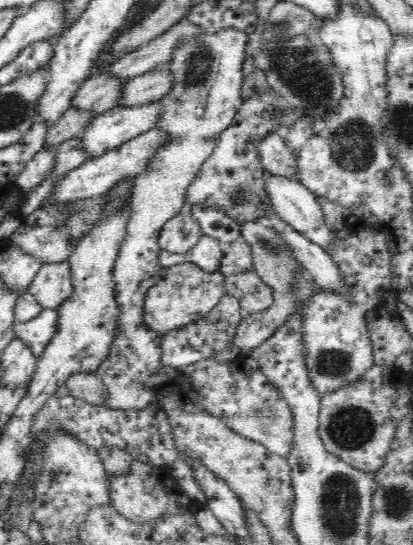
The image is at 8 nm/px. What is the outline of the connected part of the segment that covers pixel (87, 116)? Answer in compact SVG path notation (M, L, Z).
M80 108L67 109L61 118L52 127L49 127L42 149L57 147L67 140L80 138L87 123L97 115L94 112L80 110Z

